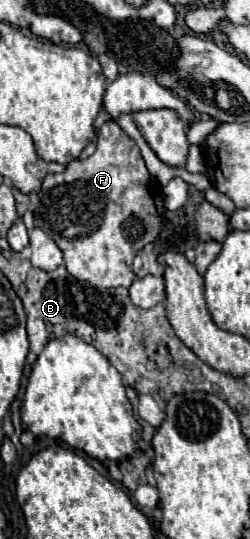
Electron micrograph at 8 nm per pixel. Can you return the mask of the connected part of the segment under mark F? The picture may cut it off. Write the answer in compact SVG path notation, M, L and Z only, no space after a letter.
M108 121L98 131L98 145L94 155L88 159L74 159L68 163L66 171L56 175L46 175L42 189L36 193L38 205L34 209L36 227L50 235L64 253L64 265L72 277L78 281L88 281L94 287L130 287L136 275L130 265L136 253L150 241L156 239L158 227L162 223L160 209L152 195L152 177L144 165L138 145L114 123Z

